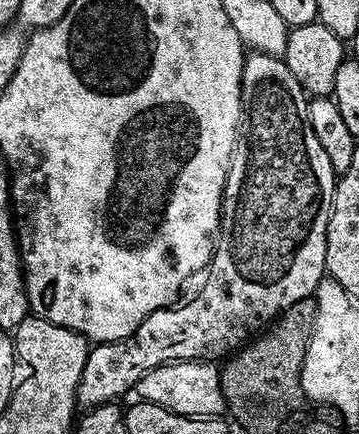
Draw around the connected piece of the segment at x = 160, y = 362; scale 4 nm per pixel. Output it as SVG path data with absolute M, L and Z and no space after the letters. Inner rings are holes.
M251 52L243 60L241 100L243 101L245 129L238 139L235 153L231 156L231 163L227 166L227 183L223 186L223 209L219 220L217 237L213 242L211 261L205 267L207 279L204 280L203 287L196 292L195 298L189 299L184 306L172 304L165 310L153 312L140 324L135 334L131 334L127 338L122 338L116 342L100 342L92 345L88 352L88 360L85 361L84 371L81 372L80 384L76 388L76 403L80 407L90 408L114 403L116 400L119 400L115 398L121 397L126 390L134 391L138 387L139 380L143 375L148 374L150 370L156 370L159 366L166 366L168 362L226 359L228 355L244 345L248 339L260 333L282 310L289 308L289 304L297 304L297 300L312 297L317 284L325 276L327 268L325 264L327 225L331 215L331 202L335 198L337 175L333 164L329 164L329 156L325 152L325 148L321 148L321 140L317 140L317 136L309 124L309 116L307 115L308 95L301 88L301 84L297 84L297 76L293 76L293 72L289 72L289 68L284 64L282 57Z

